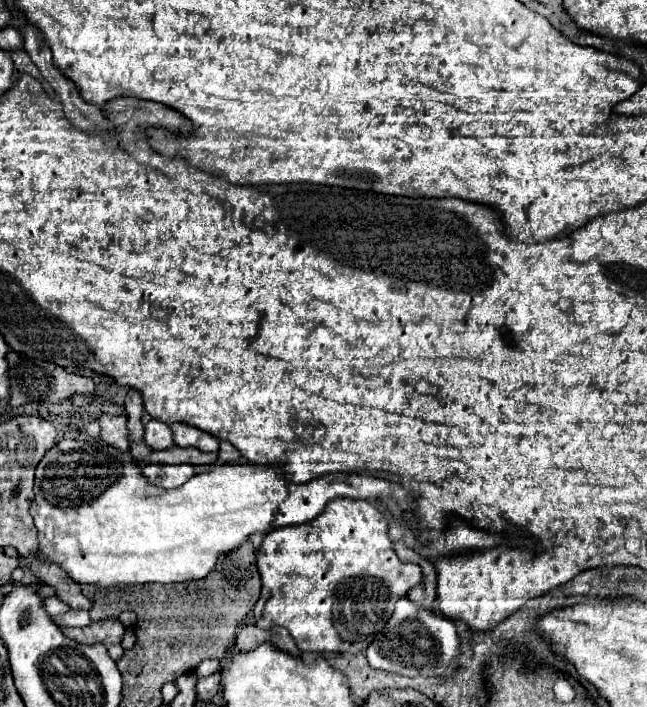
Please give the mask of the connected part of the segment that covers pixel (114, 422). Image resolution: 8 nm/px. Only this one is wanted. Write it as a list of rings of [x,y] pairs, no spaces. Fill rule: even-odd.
[[[102,414],[98,418],[100,426],[102,426],[102,434],[100,438],[114,446],[114,448],[120,448],[122,452],[128,452],[130,450],[130,440],[128,440],[128,416],[126,414]]]

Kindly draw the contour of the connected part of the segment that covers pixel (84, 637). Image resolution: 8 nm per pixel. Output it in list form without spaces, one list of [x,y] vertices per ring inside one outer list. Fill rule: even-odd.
[[[100,620],[100,622],[92,622],[86,628],[62,628],[62,630],[80,644],[102,642],[108,648],[112,660],[118,660],[124,652],[120,642],[126,628],[118,620]]]

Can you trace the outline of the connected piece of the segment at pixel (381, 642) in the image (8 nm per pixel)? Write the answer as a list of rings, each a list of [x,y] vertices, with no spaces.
[[[402,596],[396,602],[394,614],[382,628],[380,636],[372,640],[372,644],[366,650],[366,658],[370,668],[374,670],[386,670],[400,676],[452,676],[456,672],[456,660],[458,660],[458,632],[452,620],[442,616],[436,610],[420,608],[418,604],[412,604],[406,596]]]

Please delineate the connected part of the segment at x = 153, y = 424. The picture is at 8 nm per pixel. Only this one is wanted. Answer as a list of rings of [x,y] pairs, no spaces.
[[[150,420],[148,422],[144,440],[152,450],[166,450],[166,448],[174,446],[174,436],[172,436],[170,426],[160,422],[160,420]]]

